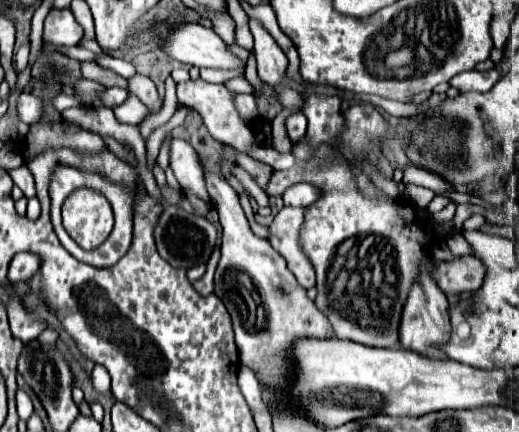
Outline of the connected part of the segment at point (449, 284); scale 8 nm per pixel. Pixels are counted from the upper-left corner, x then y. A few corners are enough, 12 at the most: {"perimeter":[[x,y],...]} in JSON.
{"perimeter":[[477,258],[435,262],[445,294],[475,292],[485,276]]}

